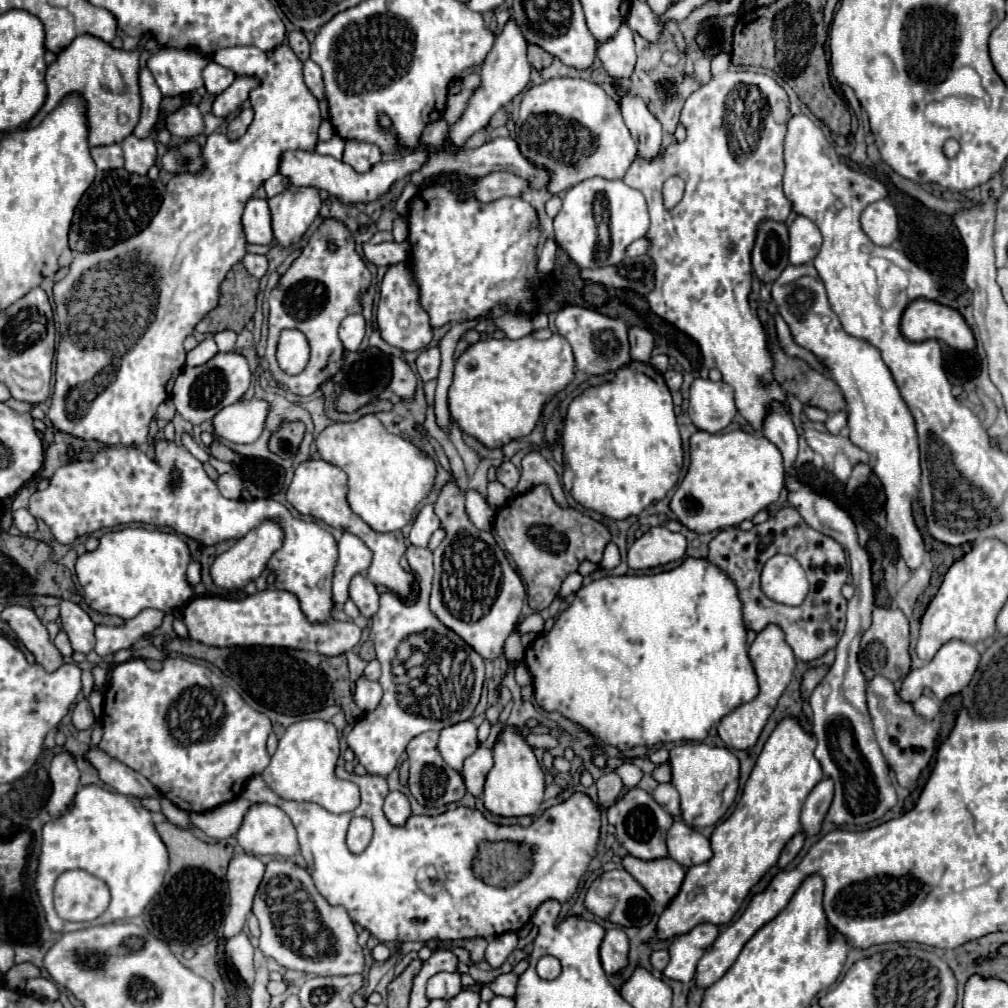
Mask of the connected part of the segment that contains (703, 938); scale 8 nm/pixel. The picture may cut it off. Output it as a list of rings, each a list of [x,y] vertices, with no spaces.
[[[712,923],[698,925],[690,933],[678,935],[668,947],[670,963],[662,971],[664,977],[680,983],[692,981],[696,973],[696,963],[700,961],[700,957],[716,937],[718,937],[718,927]]]

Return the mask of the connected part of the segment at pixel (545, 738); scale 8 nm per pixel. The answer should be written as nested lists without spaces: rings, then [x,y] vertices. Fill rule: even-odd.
[[[530,733],[530,735],[526,737],[526,741],[528,741],[528,745],[532,745],[534,749],[536,749],[536,747],[540,747],[540,749],[550,749],[550,747],[556,747],[556,745],[558,745],[556,737],[546,735],[546,733],[542,733],[542,735]]]

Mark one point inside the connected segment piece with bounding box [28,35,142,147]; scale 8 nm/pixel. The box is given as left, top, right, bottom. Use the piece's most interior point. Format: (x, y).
(107, 78)

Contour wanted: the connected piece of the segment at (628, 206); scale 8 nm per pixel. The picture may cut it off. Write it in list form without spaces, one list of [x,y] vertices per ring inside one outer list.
[[[592,177],[568,189],[562,199],[562,209],[554,219],[554,235],[558,245],[584,269],[620,263],[626,257],[626,247],[648,233],[644,195],[624,181]]]

